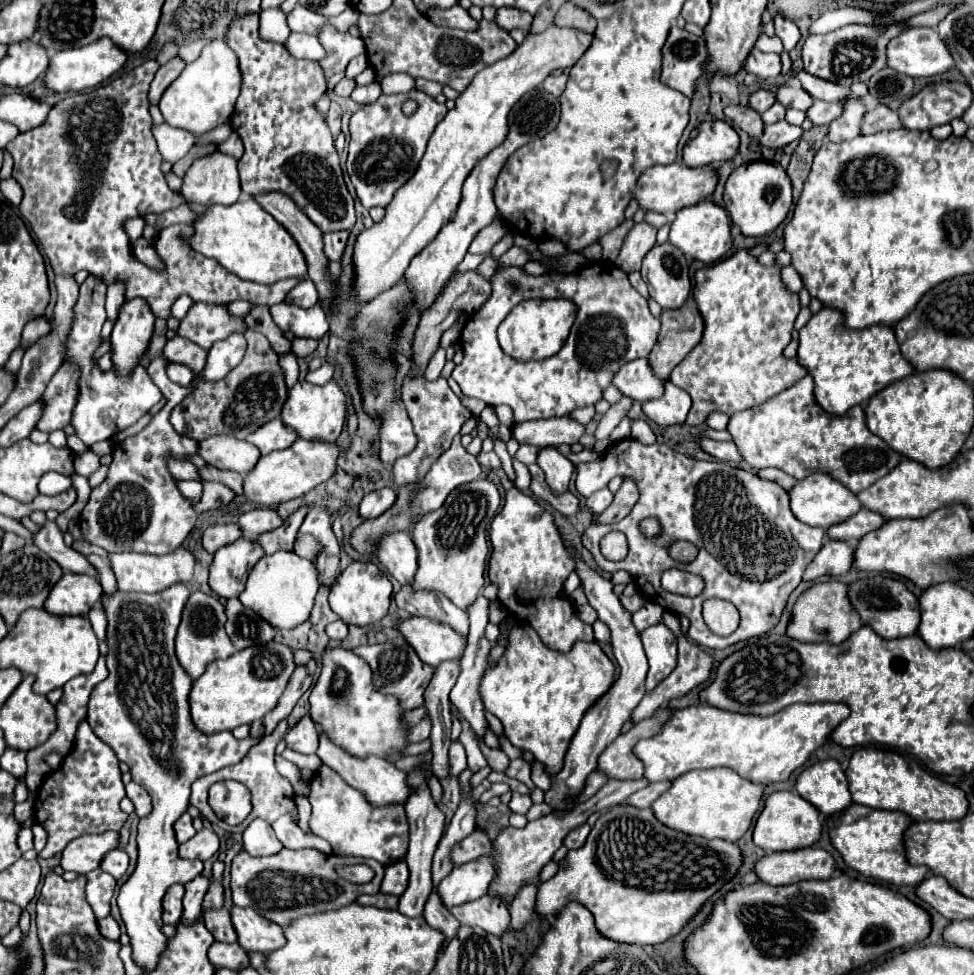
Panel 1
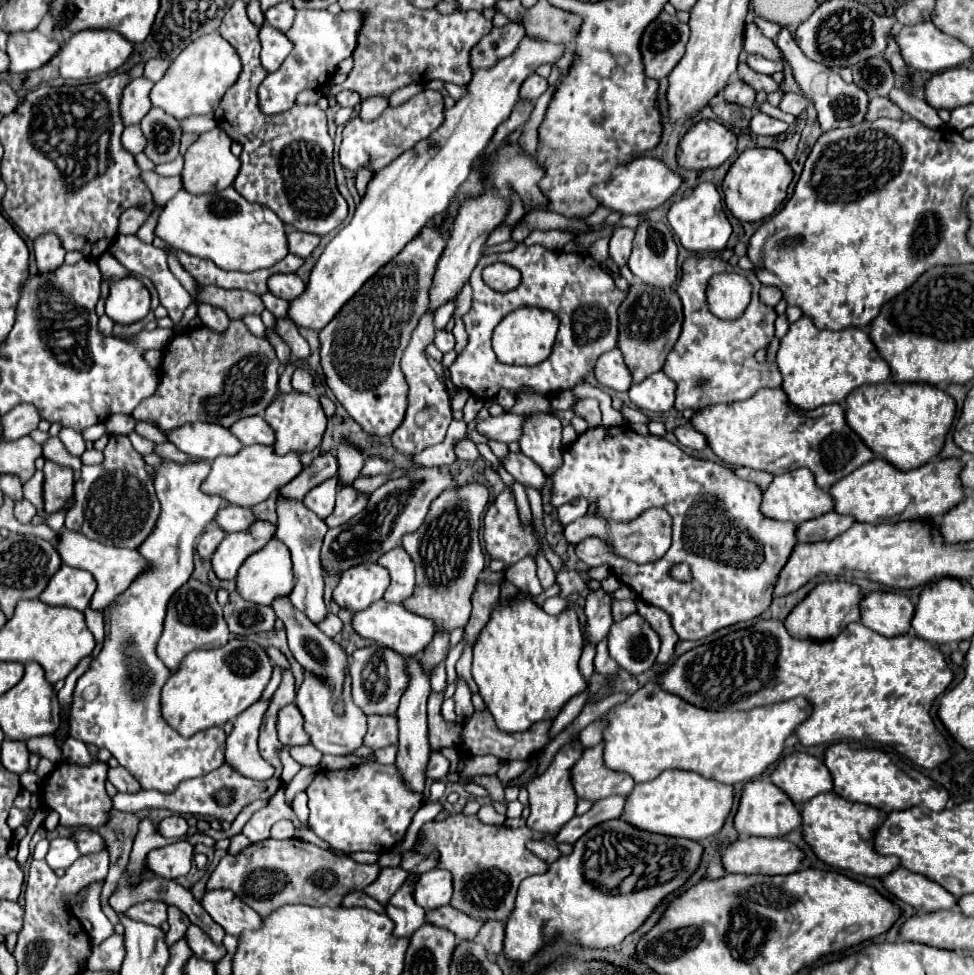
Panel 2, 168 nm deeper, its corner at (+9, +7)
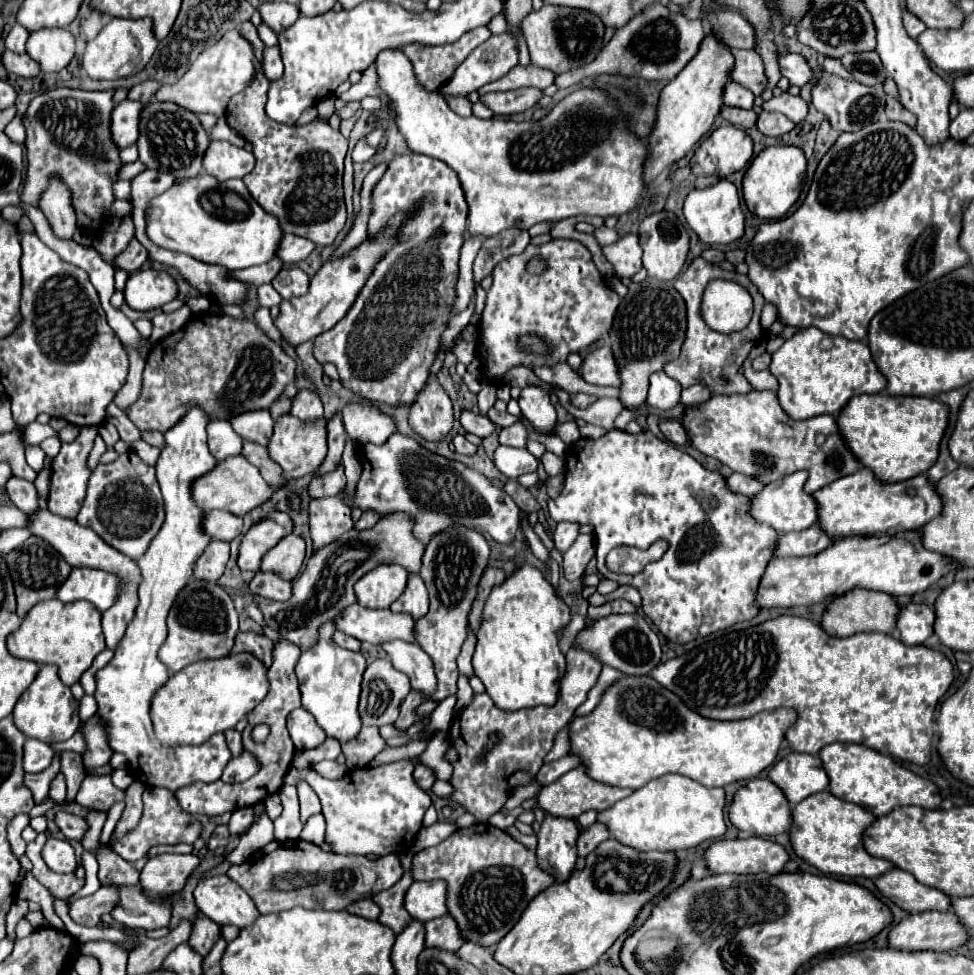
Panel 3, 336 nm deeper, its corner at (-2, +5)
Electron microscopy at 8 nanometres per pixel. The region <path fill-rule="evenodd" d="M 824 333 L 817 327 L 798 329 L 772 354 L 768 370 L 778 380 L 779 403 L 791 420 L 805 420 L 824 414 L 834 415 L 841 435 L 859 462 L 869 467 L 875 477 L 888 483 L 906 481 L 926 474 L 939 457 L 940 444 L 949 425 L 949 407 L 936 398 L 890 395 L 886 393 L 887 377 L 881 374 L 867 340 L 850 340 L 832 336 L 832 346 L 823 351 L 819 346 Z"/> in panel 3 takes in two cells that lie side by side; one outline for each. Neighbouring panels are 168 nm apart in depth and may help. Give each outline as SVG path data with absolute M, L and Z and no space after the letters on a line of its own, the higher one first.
M813 326L798 329L772 354L768 370L777 377L777 398L791 420L811 419L824 414L837 417L855 395L886 390L887 377L879 371L867 340L832 336L832 346L823 351L819 345L824 335Z
M883 390L879 393L855 395L836 419L841 435L861 465L869 467L880 481L893 483L926 474L935 465L943 435L949 425L949 412L946 403L936 398L890 395Z

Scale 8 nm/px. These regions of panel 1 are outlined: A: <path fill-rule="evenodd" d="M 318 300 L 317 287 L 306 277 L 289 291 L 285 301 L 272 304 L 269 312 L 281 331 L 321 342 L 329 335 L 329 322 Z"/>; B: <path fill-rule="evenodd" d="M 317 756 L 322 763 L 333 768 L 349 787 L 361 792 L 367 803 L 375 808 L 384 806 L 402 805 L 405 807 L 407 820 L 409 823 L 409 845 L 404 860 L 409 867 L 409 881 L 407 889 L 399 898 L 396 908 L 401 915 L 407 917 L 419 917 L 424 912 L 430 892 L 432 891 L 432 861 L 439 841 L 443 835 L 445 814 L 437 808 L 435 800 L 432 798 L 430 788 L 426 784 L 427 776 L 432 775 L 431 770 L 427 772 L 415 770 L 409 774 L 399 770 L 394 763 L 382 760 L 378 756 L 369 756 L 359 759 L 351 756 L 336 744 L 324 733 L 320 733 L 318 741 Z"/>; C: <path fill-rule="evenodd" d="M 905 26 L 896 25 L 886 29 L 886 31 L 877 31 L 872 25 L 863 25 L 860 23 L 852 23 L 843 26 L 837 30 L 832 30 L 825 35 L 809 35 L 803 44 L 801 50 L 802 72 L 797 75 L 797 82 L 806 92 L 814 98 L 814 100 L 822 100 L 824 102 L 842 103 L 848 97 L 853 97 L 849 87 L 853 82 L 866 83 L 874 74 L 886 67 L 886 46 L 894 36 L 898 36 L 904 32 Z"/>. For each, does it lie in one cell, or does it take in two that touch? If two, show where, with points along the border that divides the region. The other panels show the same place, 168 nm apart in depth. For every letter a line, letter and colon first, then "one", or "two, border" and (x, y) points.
A: two, border (284, 301), (305, 308), (318, 303)
B: two, border (408, 774), (406, 778), (414, 789), (404, 802), (404, 805)
C: two, border (802, 71), (807, 71), (812, 75), (848, 87)

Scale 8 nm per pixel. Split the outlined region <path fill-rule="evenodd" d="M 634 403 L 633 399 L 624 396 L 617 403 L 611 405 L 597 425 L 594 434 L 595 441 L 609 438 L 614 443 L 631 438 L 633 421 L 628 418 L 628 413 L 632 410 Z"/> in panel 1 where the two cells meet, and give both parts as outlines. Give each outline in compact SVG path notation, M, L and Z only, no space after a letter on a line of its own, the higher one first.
M627 396L621 397L617 403L611 405L609 410L601 417L599 425L597 425L597 429L595 431L595 441L605 440L605 438L610 438L611 432L613 429L619 425L622 418L628 416L630 410L632 410L632 406L634 405L634 400L629 399Z
M628 416L622 418L621 422L619 422L619 425L617 425L615 429L613 429L613 432L611 432L609 436L609 439L612 441L612 443L631 438L632 422L633 421L630 420Z

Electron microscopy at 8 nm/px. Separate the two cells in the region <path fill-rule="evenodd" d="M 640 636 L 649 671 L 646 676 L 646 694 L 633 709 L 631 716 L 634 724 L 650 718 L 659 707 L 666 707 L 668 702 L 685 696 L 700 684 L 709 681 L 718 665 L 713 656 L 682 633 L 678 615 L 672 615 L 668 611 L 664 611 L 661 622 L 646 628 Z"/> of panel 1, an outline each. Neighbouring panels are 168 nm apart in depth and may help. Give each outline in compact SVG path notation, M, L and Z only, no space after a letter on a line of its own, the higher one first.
M664 611L664 615L662 615L662 621L665 626L673 632L673 635L677 637L678 640L678 663L673 672L662 680L660 684L657 684L653 690L646 691L641 702L633 709L632 713L632 722L634 724L640 723L643 719L650 718L651 715L656 713L656 710L659 707L666 707L668 702L675 700L675 698L681 698L691 692L700 684L703 684L706 681L709 681L713 678L713 673L715 672L716 666L718 663L715 661L713 656L707 653L700 645L694 643L694 641L690 641L686 635L682 633L680 628L680 620L678 615L672 615L668 611Z
M663 621L646 628L640 636L649 665L646 676L646 691L648 691L665 680L677 666L678 640Z

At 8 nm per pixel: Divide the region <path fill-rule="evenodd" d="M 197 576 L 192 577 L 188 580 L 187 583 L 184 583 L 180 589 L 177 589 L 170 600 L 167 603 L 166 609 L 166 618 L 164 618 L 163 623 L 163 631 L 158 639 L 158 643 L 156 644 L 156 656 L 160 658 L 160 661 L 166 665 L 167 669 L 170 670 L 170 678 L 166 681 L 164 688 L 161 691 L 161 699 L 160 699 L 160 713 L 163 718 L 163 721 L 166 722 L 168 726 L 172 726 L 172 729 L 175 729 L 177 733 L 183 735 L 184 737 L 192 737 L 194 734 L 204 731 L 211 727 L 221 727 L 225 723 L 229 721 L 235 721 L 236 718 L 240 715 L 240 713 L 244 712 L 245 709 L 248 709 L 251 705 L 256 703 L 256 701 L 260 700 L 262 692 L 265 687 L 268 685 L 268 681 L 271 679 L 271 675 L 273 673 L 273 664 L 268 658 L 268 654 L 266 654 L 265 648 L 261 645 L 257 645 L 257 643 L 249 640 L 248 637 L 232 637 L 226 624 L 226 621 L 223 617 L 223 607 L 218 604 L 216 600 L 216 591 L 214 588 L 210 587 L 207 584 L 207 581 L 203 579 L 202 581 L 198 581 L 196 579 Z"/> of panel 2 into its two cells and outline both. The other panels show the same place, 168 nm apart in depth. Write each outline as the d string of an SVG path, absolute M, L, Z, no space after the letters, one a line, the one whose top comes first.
M197 576L192 577L177 589L167 603L166 618L164 618L163 631L156 644L156 656L170 670L178 670L184 657L196 650L212 650L224 647L231 640L228 625L223 617L223 607L216 600L216 591L203 579L198 581Z
M232 637L224 647L212 650L191 651L162 688L160 713L163 721L186 738L211 727L223 728L225 723L235 721L240 713L261 699L262 692L271 679L273 667L265 648L248 637Z

